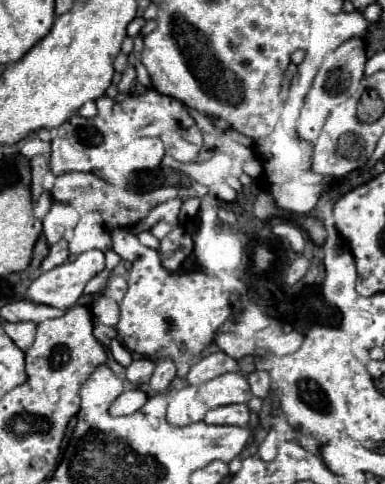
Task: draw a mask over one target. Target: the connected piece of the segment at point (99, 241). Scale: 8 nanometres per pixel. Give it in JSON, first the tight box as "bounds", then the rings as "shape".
{"bounds":[70,211,112,255],"shape":[[[96,211],[82,215],[78,225],[74,227],[74,233],[70,239],[70,251],[74,255],[78,255],[78,253],[84,253],[88,249],[108,251],[110,247],[112,247],[112,239],[104,227],[102,215],[98,215]]]}

